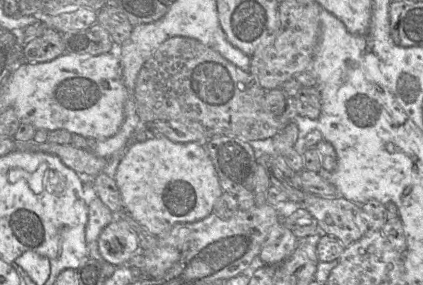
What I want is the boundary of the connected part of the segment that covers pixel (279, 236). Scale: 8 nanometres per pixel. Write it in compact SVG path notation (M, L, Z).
M284 224L275 225L261 246L260 260L264 265L279 263L293 253L296 244L296 237Z

